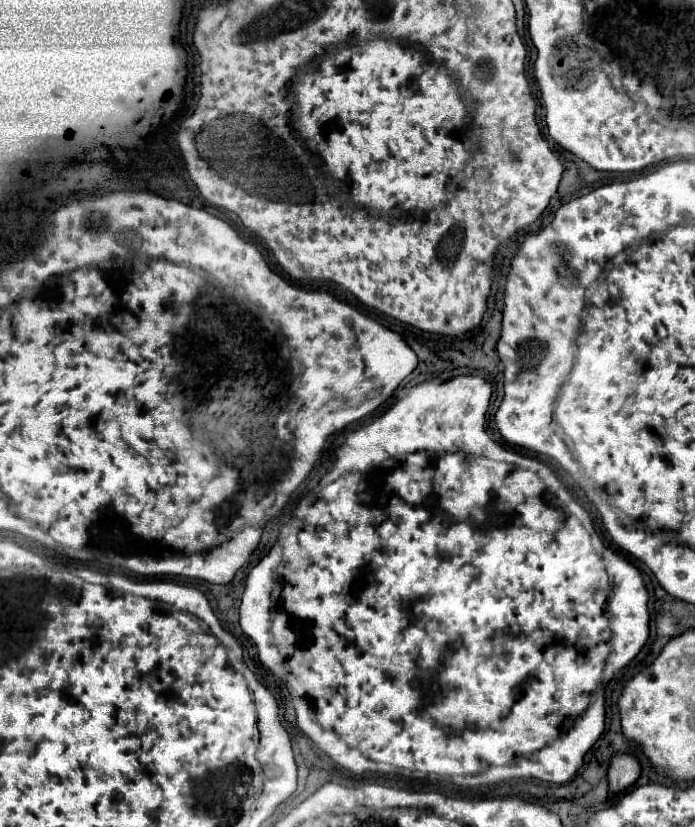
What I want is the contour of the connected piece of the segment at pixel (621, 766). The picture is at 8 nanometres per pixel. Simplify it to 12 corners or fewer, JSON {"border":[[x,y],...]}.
{"border":[[615,755],[609,765],[609,795],[617,797],[641,773],[631,755]]}

